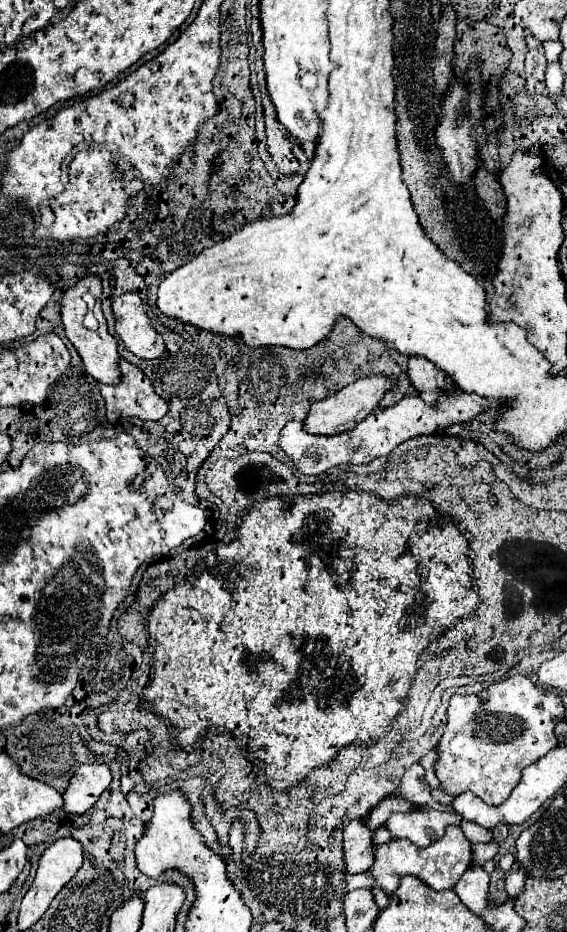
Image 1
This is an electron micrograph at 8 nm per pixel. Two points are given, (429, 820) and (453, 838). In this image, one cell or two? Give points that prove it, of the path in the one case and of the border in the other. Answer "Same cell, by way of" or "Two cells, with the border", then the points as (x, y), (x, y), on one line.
Two cells, with the border (394, 838), (407, 839), (420, 847), (427, 847), (444, 836), (448, 825), (460, 824)

